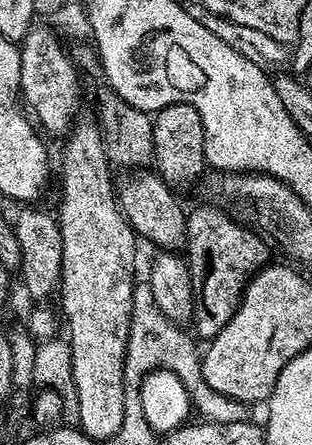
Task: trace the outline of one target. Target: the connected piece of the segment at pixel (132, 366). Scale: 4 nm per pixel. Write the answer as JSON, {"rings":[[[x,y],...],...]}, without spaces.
{"rings":[[[142,279],[135,282],[133,287],[133,297],[132,297],[132,311],[130,312],[130,333],[129,333],[129,343],[126,348],[125,357],[125,377],[129,384],[134,385],[134,382],[140,380],[144,375],[148,374],[150,371],[156,369],[166,369],[172,371],[178,378],[180,378],[182,386],[187,393],[187,396],[191,400],[191,404],[203,420],[218,422],[218,423],[236,423],[244,422],[249,420],[251,413],[249,409],[249,404],[247,402],[242,402],[238,400],[232,400],[230,396],[226,393],[216,392],[212,387],[207,384],[207,381],[203,375],[201,356],[194,351],[188,353],[182,353],[179,349],[180,343],[175,339],[173,335],[173,328],[170,321],[160,311],[160,307],[156,304],[156,299],[153,298],[152,287],[149,280]]]}

